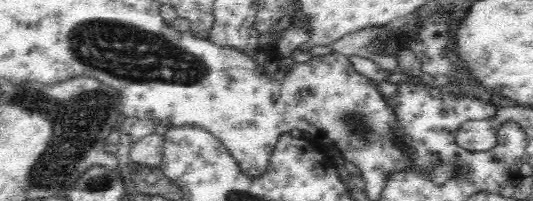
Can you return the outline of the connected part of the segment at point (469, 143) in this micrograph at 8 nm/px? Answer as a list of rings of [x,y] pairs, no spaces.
[[[498,111],[498,117],[490,121],[470,120],[463,123],[456,132],[456,143],[473,153],[490,151],[497,144],[497,129],[500,123],[508,121]]]

